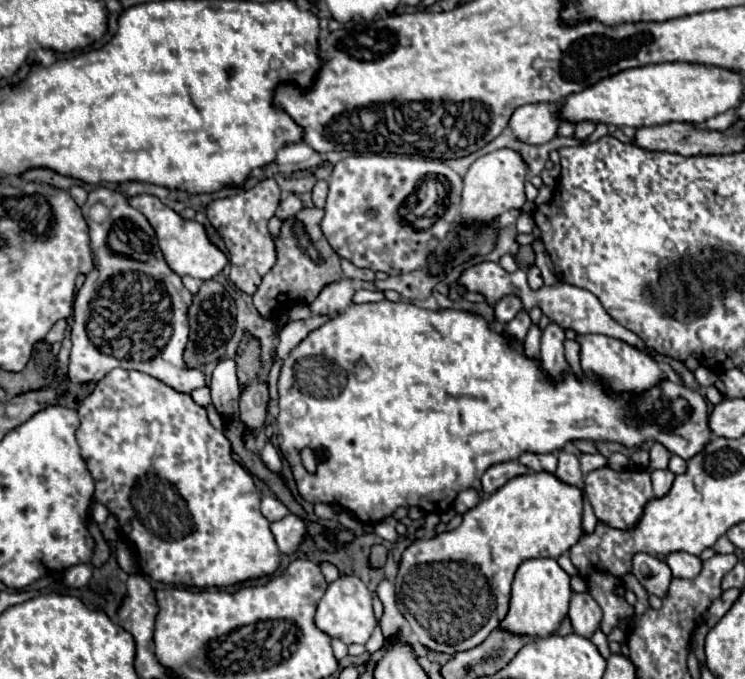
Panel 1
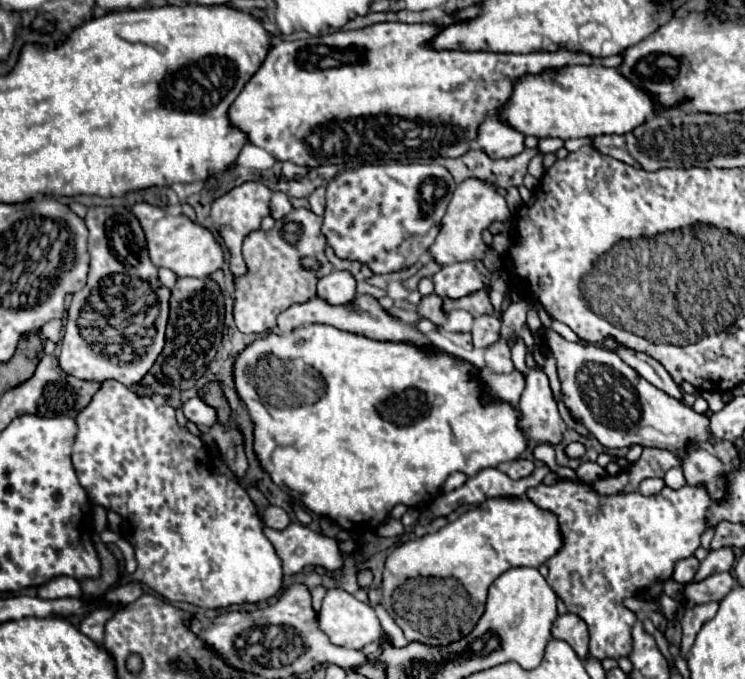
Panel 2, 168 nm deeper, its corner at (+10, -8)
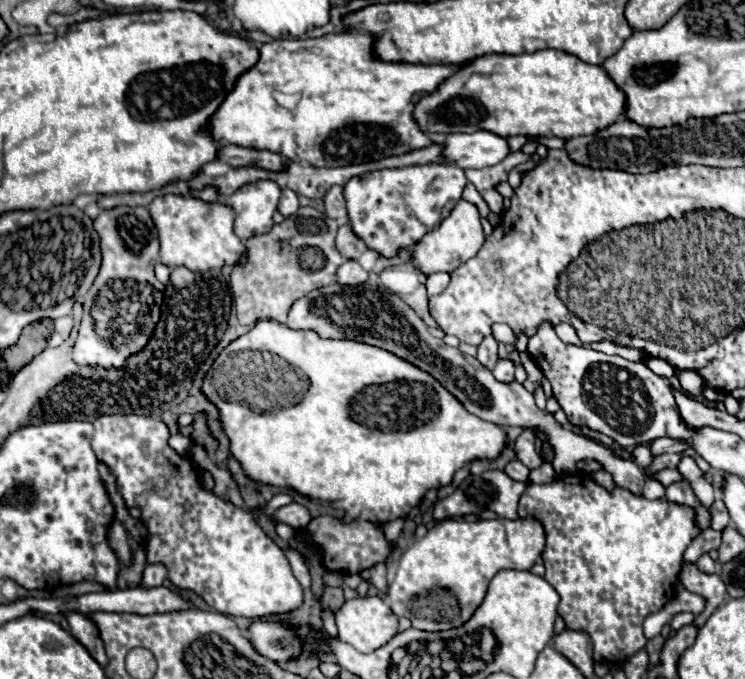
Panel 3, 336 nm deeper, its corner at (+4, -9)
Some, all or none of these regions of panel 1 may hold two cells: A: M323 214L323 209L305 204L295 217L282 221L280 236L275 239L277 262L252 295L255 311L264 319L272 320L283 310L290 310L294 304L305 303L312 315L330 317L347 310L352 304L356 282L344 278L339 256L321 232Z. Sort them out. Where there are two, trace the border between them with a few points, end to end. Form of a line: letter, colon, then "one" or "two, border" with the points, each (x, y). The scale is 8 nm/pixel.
A: two, border (343, 278), (337, 282), (330, 282), (309, 305)

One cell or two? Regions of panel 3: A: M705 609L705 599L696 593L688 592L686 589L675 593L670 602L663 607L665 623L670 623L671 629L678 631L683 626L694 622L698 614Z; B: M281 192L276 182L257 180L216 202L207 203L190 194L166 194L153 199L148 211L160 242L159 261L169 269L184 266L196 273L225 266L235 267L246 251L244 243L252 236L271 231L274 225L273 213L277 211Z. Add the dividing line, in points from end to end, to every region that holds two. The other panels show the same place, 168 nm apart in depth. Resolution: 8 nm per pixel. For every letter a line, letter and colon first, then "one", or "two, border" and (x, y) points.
A: two, border (695, 616), (690, 612), (681, 611), (675, 613), (669, 619), (670, 622)
B: two, border (221, 199), (233, 211), (232, 229), (243, 243)

